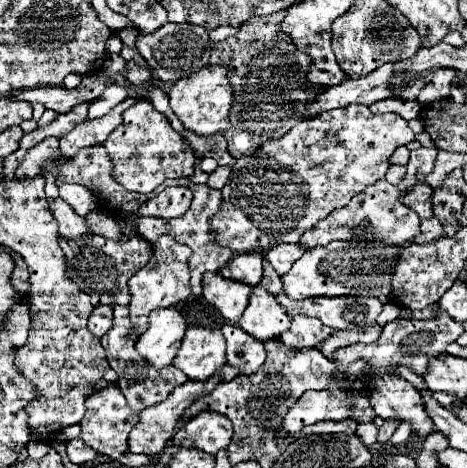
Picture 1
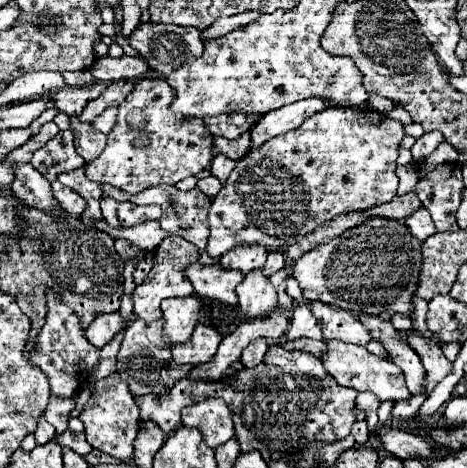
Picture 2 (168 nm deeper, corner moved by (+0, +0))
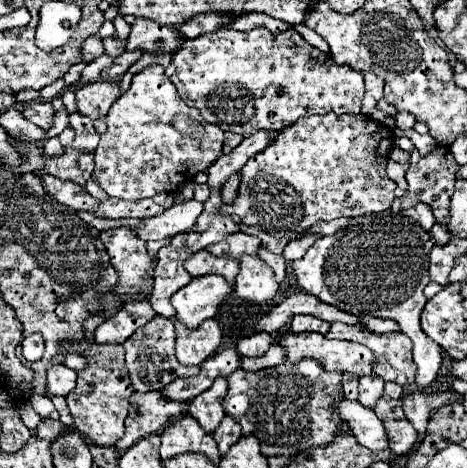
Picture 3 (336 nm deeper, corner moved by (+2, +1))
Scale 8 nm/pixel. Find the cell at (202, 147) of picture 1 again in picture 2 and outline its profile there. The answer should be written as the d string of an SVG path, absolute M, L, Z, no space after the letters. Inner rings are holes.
M217 154L213 158L213 162L211 162L211 174L215 178L219 178L221 182L227 182L227 178L229 178L229 174L231 174L233 168L235 168L235 162L229 160L229 158L225 158L223 154Z

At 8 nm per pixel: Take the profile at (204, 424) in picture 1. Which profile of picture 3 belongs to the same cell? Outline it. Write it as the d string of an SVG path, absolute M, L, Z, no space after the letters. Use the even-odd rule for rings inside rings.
M221 377L219 381L215 381L211 385L209 391L201 393L201 397L197 397L189 403L187 415L197 419L199 425L207 433L213 433L217 429L217 425L221 423L221 419L225 417L225 411L223 411L225 395L227 395L227 381L225 381L225 377Z

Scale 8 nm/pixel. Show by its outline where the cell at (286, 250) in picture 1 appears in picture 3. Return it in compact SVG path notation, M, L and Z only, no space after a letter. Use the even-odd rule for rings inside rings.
M297 315L291 321L291 331L293 333L305 333L305 331L317 331L317 333L327 333L329 331L329 323L321 321L313 315Z

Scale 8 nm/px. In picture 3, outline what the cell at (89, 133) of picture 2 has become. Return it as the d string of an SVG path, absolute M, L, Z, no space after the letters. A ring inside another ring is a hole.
M73 113L73 115L69 115L69 125L75 129L75 139L71 143L73 149L93 151L97 147L99 133L93 127L93 119L79 115L79 113Z

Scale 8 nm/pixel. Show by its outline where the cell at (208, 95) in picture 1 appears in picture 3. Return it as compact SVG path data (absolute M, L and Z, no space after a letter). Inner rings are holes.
M255 27L245 33L219 29L195 39L187 39L185 45L181 45L181 49L173 55L165 73L177 87L179 97L191 107L197 107L207 123L217 125L221 131L239 133L243 137L255 133L257 129L281 131L283 127L295 123L299 117L315 113L359 113L365 95L363 73L351 69L349 65L333 63L327 53L309 45L297 31L283 31L279 35L273 35L265 27Z

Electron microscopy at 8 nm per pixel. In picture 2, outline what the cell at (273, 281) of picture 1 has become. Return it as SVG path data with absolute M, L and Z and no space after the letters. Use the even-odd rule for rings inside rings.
M269 252L267 262L265 262L265 266L263 266L263 272L265 272L267 276L271 276L273 272L281 270L283 266L285 266L285 256L283 256L281 252Z

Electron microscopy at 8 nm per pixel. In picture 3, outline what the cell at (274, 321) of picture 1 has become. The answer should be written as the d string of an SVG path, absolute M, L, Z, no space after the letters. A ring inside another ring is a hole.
M243 257L241 271L235 279L235 293L251 303L265 303L275 297L277 281L269 265L259 257Z

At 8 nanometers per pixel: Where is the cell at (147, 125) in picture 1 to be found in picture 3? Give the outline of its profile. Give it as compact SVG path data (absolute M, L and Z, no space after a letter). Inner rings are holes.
M151 65L137 73L125 91L107 113L107 131L101 135L99 147L95 149L95 169L91 179L109 195L117 199L145 199L157 193L175 193L185 183L193 181L199 171L207 171L213 161L221 155L223 131L201 119L195 107L181 101L175 85L165 75L165 69Z

